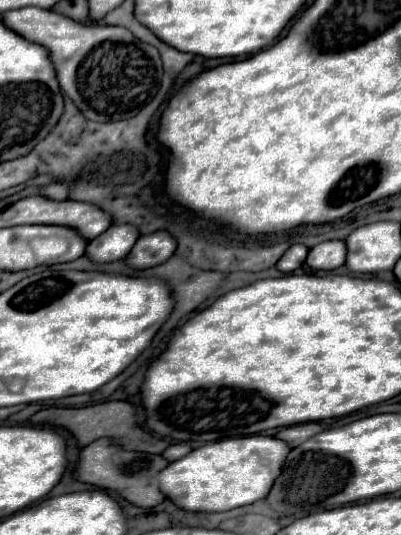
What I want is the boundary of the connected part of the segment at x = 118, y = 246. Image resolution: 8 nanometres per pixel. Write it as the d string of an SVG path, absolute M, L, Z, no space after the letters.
M112 225L106 233L98 235L94 241L88 243L86 255L98 263L110 263L122 259L130 253L138 237L140 231L136 225Z

